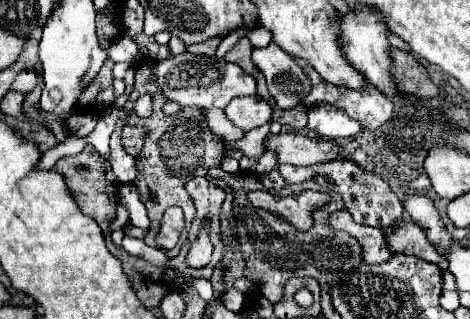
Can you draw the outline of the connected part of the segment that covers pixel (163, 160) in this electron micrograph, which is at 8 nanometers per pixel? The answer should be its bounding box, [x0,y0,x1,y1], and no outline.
[133,92,223,246]

